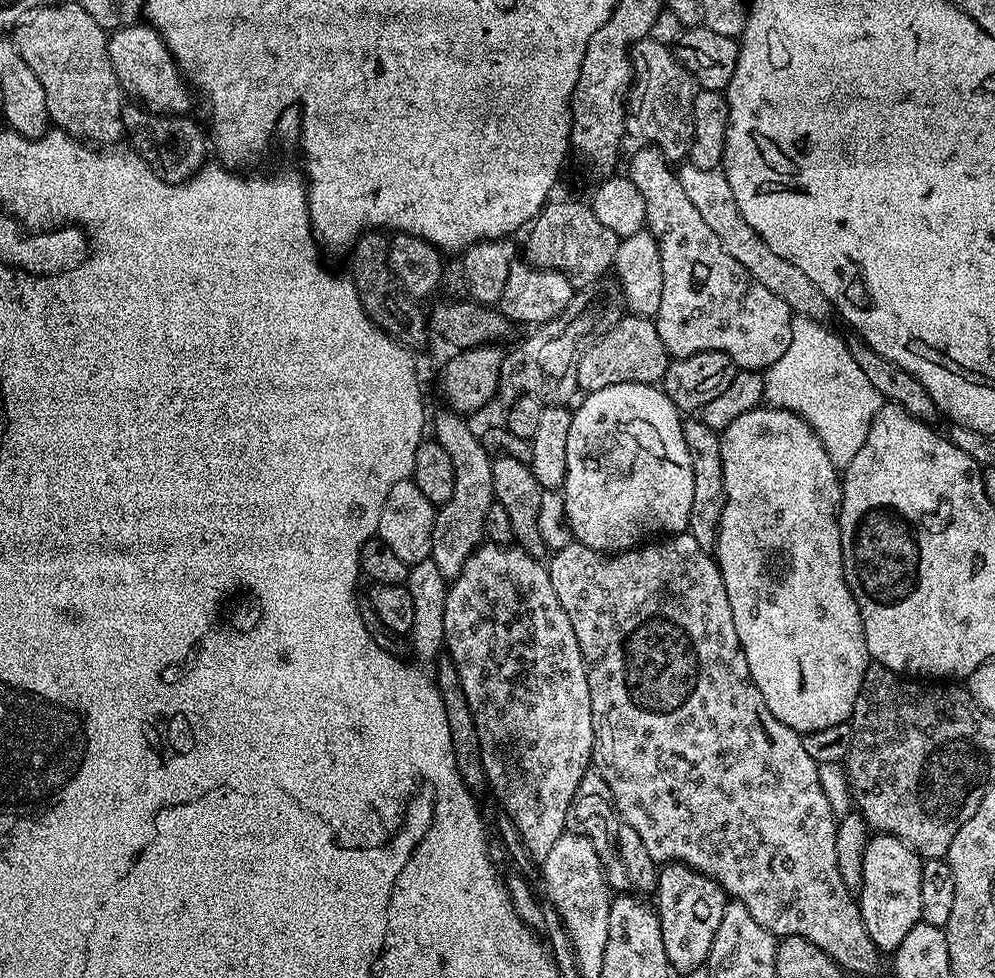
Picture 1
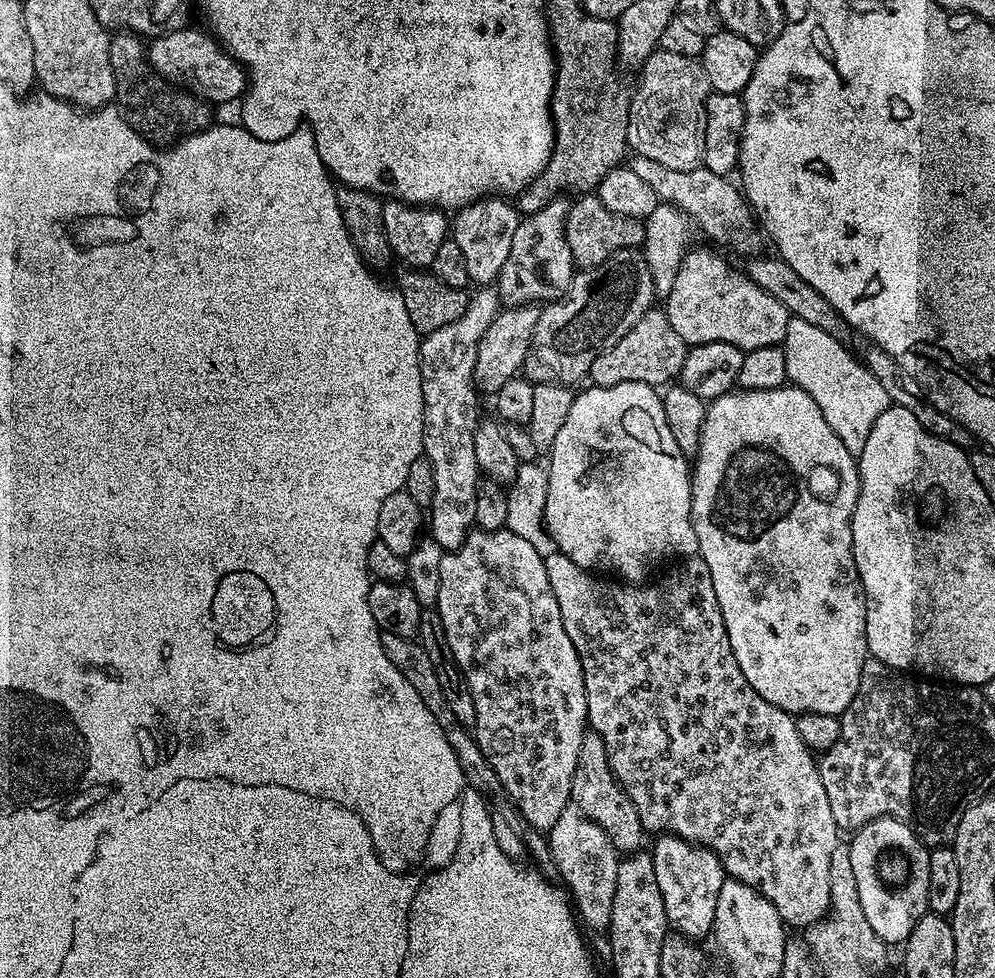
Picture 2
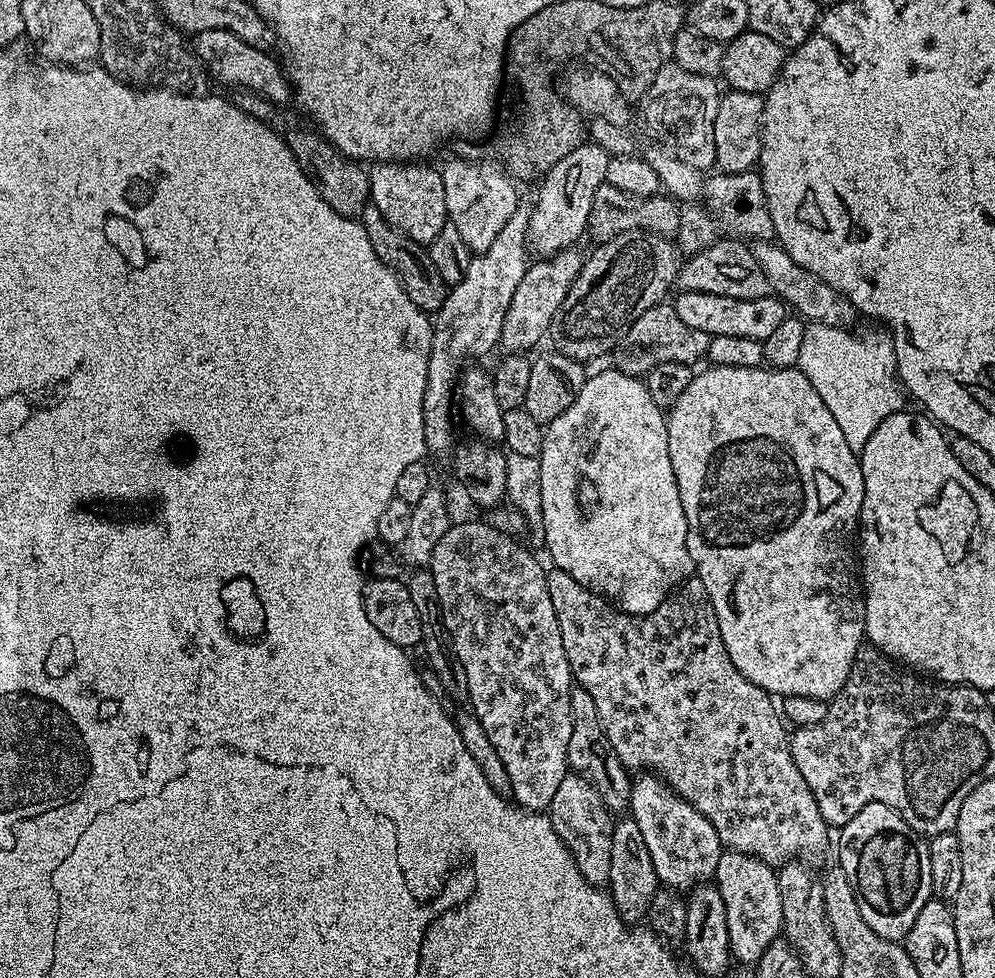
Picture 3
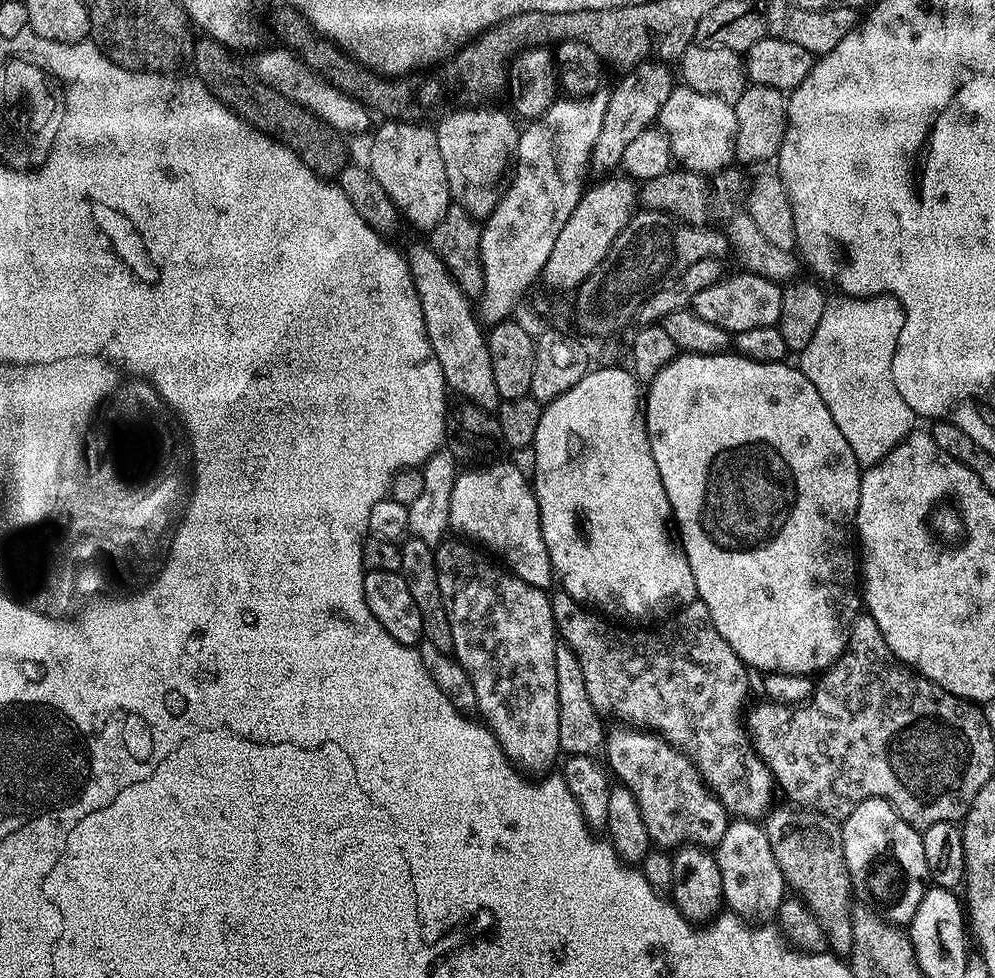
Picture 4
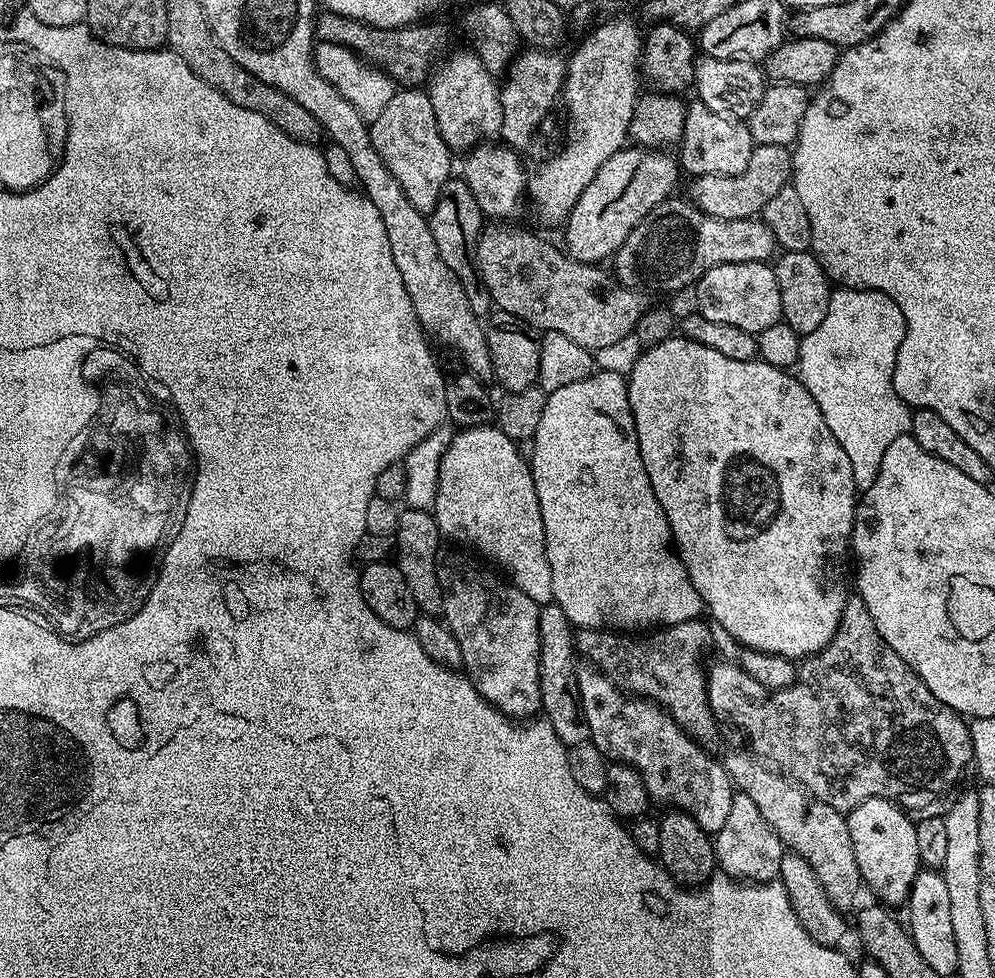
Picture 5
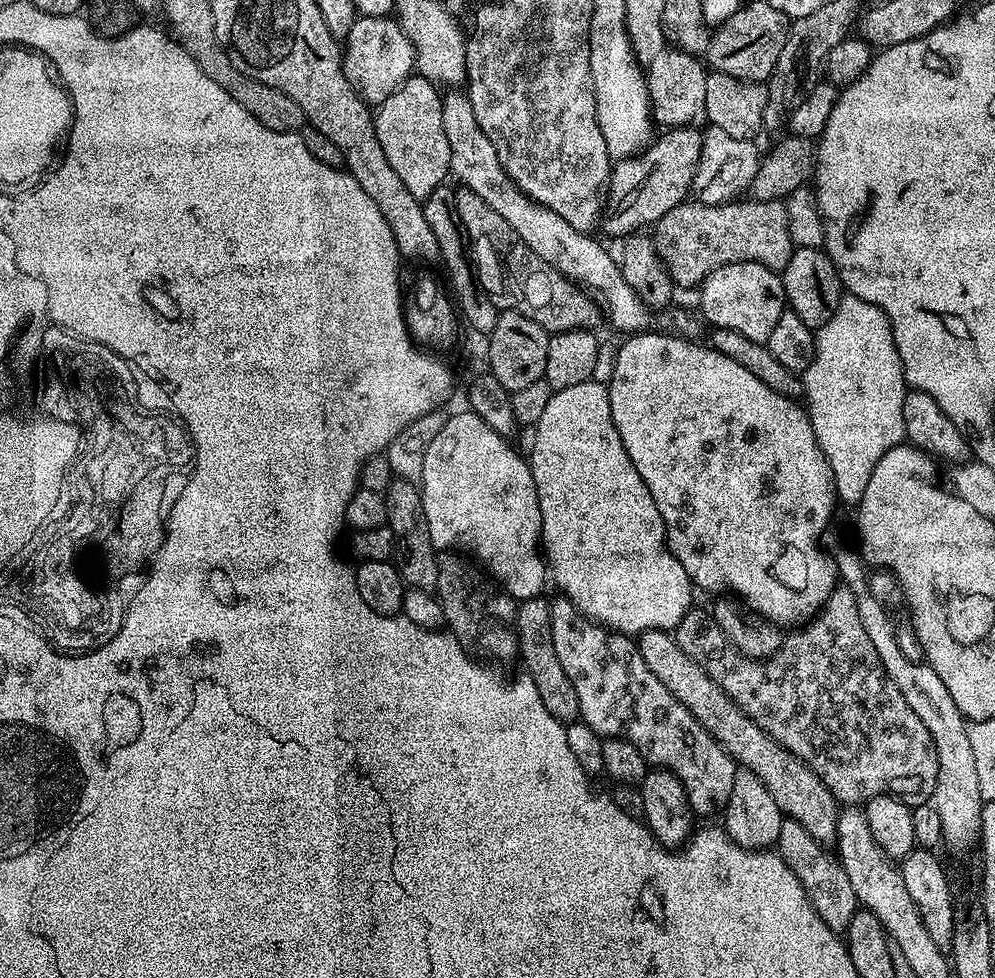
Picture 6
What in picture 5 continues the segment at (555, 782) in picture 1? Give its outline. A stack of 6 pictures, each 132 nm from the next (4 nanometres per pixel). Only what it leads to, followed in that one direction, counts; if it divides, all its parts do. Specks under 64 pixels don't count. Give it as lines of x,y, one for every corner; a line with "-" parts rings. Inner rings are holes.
441,555
436,561
436,573
438,574
438,582
444,597
444,607
442,609
442,620
447,625
449,631
452,632
454,638
457,639
458,648
461,651
461,662
463,671
466,673
469,682
478,690
478,694
482,694
482,698
486,698
486,702
490,702
503,712
505,716
513,718
532,718
541,711
540,706
540,643
538,642
538,618
540,617
541,605
534,602
534,598
526,598
526,594
522,594
522,590
518,590
503,575
497,574
495,571
487,572
484,568
479,568
472,560
467,560
464,556
447,556

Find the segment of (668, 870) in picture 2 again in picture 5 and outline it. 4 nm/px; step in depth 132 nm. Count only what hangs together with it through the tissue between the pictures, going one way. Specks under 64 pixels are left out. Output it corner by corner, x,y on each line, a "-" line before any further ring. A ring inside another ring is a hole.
581,663
577,667
576,677
582,710
588,723
588,739
604,755
605,760
634,766
646,786
649,797
655,803
657,800
660,804
668,804
664,806
690,813
694,822
698,822
698,826
702,826
704,832
715,834
718,830
722,830
730,814
730,802
734,795
733,782
728,777
728,771
725,770
723,763
717,757
715,760
705,745
687,736
660,705
617,688
608,677
591,664

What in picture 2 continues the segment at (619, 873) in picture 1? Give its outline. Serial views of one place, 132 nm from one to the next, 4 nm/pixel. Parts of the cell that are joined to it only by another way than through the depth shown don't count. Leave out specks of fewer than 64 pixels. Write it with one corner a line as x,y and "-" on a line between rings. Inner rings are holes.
585,731
582,738
582,750
578,750
578,766
574,770
571,803
579,808
586,818
598,822
602,830
606,830
606,838
620,854
631,854
641,851
640,844
646,839
642,822
638,818
638,810
634,810
634,802
626,794
626,790
618,782
614,770
610,770
610,758
606,754
606,742
596,732

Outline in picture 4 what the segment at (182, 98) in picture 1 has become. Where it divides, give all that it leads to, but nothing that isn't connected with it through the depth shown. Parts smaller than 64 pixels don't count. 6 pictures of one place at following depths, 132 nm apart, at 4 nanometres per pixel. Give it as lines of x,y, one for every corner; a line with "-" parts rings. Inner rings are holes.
283,46
268,48
256,56
256,68
254,75
266,86
270,86
278,94
290,98
298,106
310,110
322,122
330,125
334,131
341,134
348,132
364,132
368,128
369,109
365,108
359,100
347,96
342,90
338,90
328,80
323,80
314,70
310,70
295,56
290,49

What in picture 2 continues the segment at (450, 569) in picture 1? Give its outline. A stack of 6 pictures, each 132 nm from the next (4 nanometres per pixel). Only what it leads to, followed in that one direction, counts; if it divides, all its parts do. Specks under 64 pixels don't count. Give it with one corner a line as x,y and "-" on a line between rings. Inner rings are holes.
484,286
471,293
466,314
450,326
427,333
420,342
422,398
424,399
424,451
434,474
434,494
430,505
430,536
444,550
462,546
474,530
474,494
482,473
474,458
474,430
478,423
474,383
478,342
501,312
500,294
495,287

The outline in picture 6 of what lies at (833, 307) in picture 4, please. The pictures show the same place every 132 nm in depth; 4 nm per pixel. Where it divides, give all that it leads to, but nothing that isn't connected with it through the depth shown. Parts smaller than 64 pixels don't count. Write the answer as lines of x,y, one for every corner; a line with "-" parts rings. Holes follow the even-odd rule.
841,295
834,318
830,318
826,326
815,329
815,334
816,357
802,373
802,396
808,399
808,417
822,454
826,454
826,462
830,462
839,503
856,506
862,494
866,494
866,485
870,483
870,474
874,474
874,466
878,466
878,458
906,440
902,422
902,402
906,391
902,362
898,358
898,346
894,342
888,315
857,296

